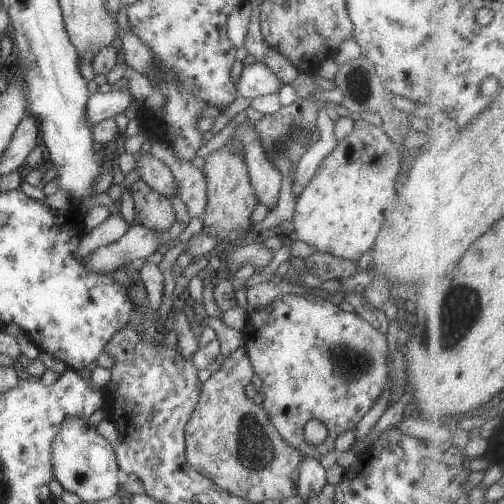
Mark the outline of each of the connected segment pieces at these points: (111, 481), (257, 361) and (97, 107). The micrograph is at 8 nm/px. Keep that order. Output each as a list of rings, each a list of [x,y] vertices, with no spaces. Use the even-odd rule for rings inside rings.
[[[71,417],[62,422],[52,438],[50,461],[53,476],[64,491],[76,494],[81,501],[97,502],[116,494],[122,476],[113,444],[105,441],[95,427],[86,425],[86,420],[85,417]]]
[[[284,294],[282,296],[277,295],[271,304],[261,308],[261,310],[255,310],[251,314],[247,314],[247,318],[242,331],[242,336],[245,339],[244,348],[246,349],[246,356],[249,357],[252,372],[257,374],[261,379],[261,386],[259,388],[259,402],[263,407],[263,410],[267,413],[269,422],[274,426],[274,429],[279,433],[279,436],[296,448],[300,450],[307,457],[315,457],[318,459],[322,454],[333,450],[333,442],[336,436],[339,436],[341,432],[355,429],[355,424],[359,422],[360,418],[373,406],[373,403],[381,391],[384,389],[386,382],[388,381],[388,344],[385,335],[381,334],[379,330],[373,328],[367,320],[360,317],[355,311],[347,312],[343,311],[342,306],[337,306],[330,303],[326,299],[322,299],[316,294],[304,294],[294,296],[293,294]],[[307,420],[320,420],[327,429],[327,435],[325,440],[313,447],[305,443],[302,435],[302,428]]]
[[[129,88],[125,90],[107,91],[106,93],[90,94],[86,102],[86,119],[90,125],[100,120],[115,117],[127,108],[131,101],[135,101]]]

